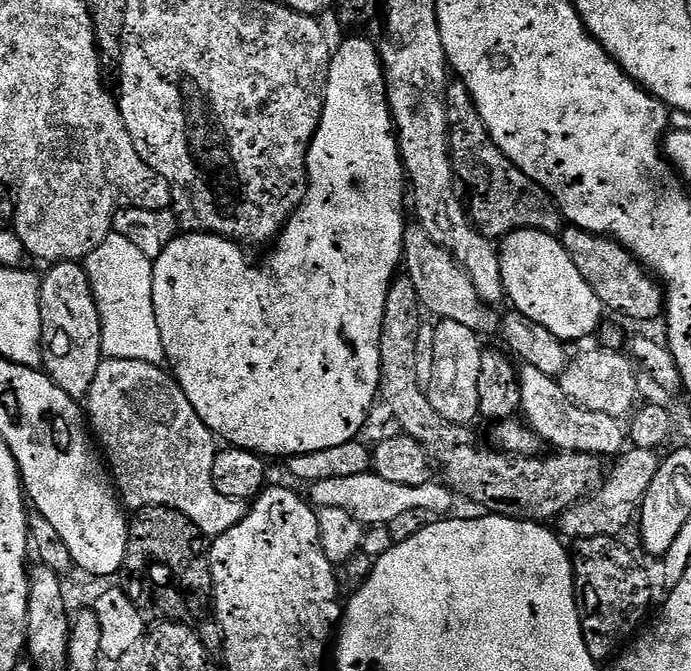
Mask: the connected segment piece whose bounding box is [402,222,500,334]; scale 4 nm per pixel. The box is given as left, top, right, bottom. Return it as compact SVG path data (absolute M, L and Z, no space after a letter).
M412 222L404 230L403 271L414 282L414 290L418 290L421 309L440 320L462 322L462 326L473 328L478 334L492 332L499 326L500 320L493 309L480 299L474 282L464 273L464 269L456 263L451 252L440 244L434 243L420 228L419 223Z

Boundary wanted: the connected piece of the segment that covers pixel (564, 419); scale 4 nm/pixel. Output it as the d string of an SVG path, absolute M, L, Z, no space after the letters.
M524 366L519 369L520 412L528 427L539 434L545 445L553 444L553 449L569 452L589 452L591 456L616 458L626 448L626 428L617 417L598 414L594 410L579 408L562 394L559 383L540 370Z

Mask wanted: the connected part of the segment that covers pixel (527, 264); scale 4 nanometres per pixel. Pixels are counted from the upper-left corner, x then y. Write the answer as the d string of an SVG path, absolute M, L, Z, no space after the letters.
M523 228L503 237L499 241L498 251L504 295L507 303L512 303L511 307L515 311L530 322L544 326L550 334L554 334L554 338L565 342L584 340L587 336L595 337L597 335L598 329L605 319L603 316L606 316L605 306L598 298L598 294L594 294L594 290L590 290L586 278L582 278L578 266L574 266L570 254L566 254L563 243L553 233Z

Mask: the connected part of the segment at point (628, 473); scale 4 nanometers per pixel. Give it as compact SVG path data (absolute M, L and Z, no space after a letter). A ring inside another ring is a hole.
M629 447L611 465L606 479L592 495L580 500L572 508L567 508L558 518L558 532L561 537L572 542L586 538L611 536L620 538L628 528L628 523L637 519L640 505L644 502L646 490L650 490L650 482L654 482L654 474L658 474L661 457L651 448ZM569 536L569 537L568 537Z

